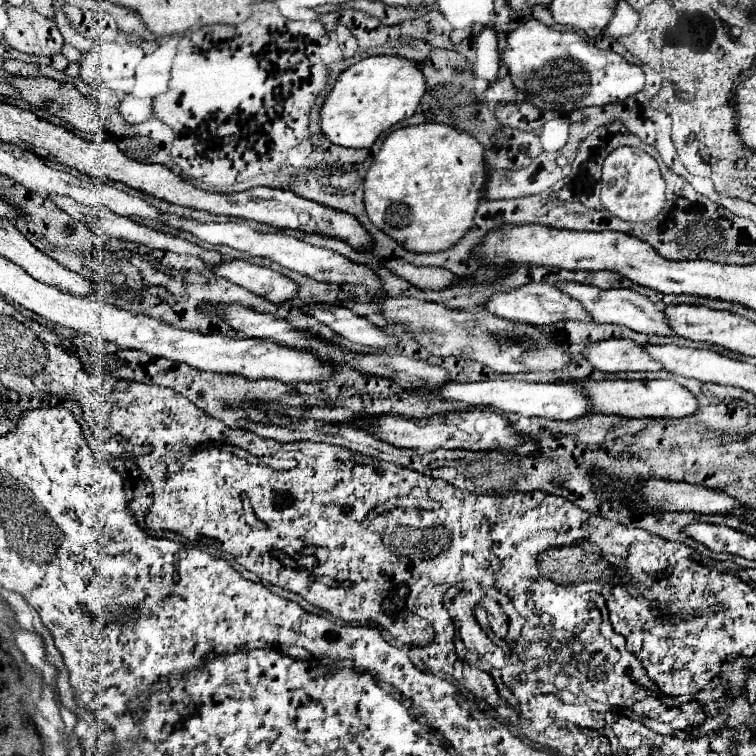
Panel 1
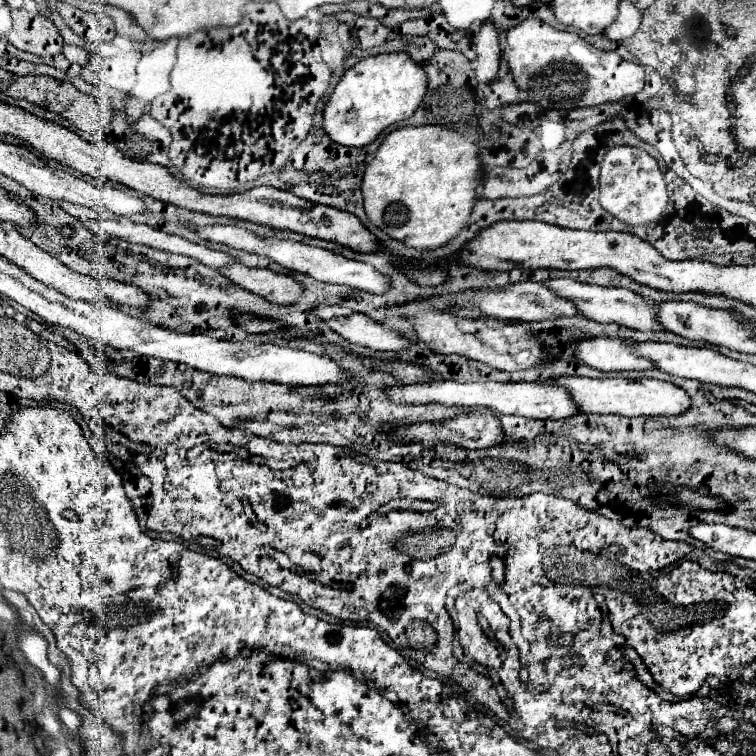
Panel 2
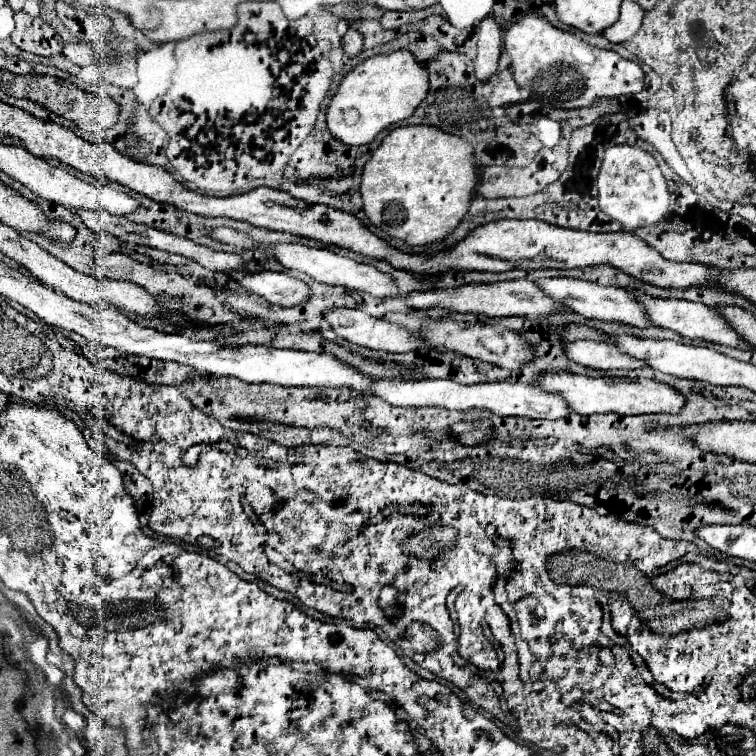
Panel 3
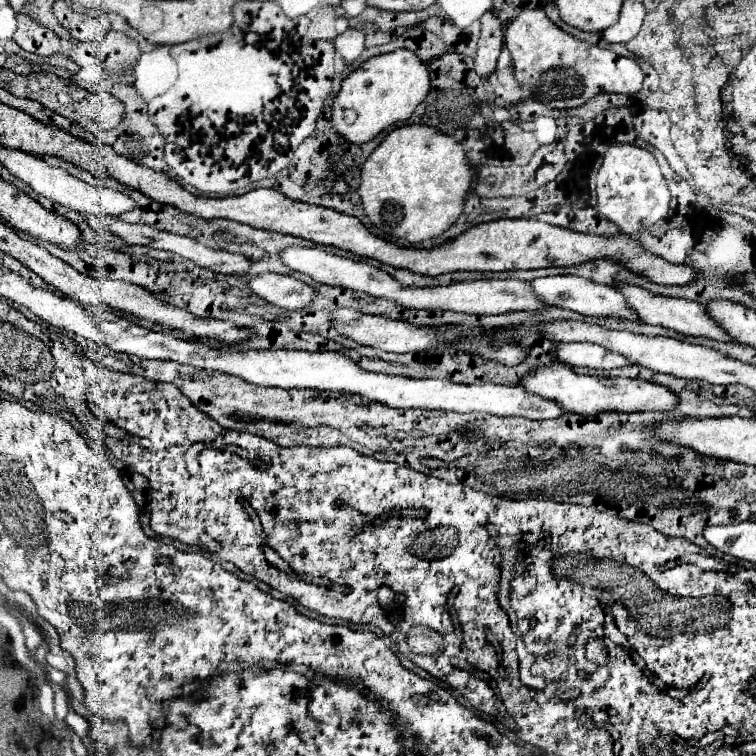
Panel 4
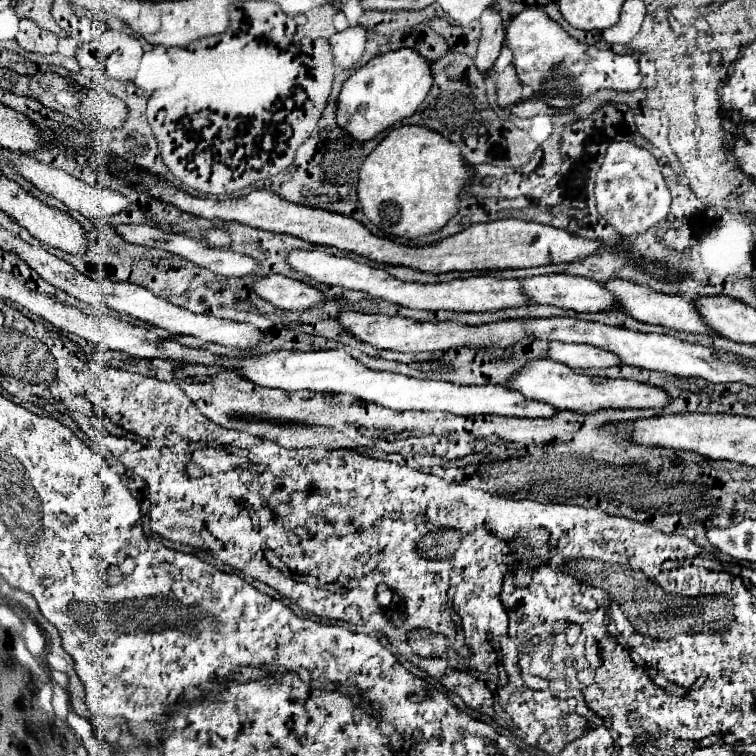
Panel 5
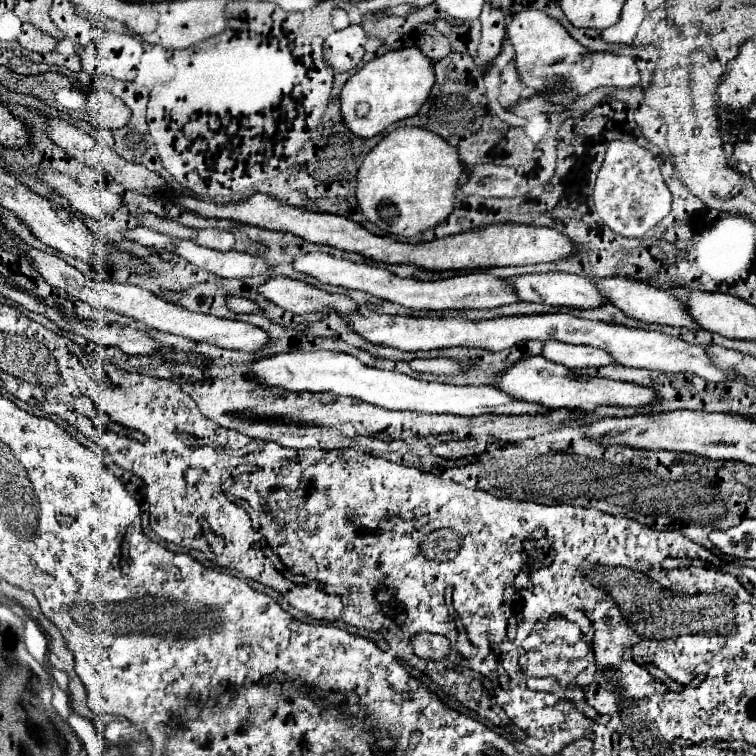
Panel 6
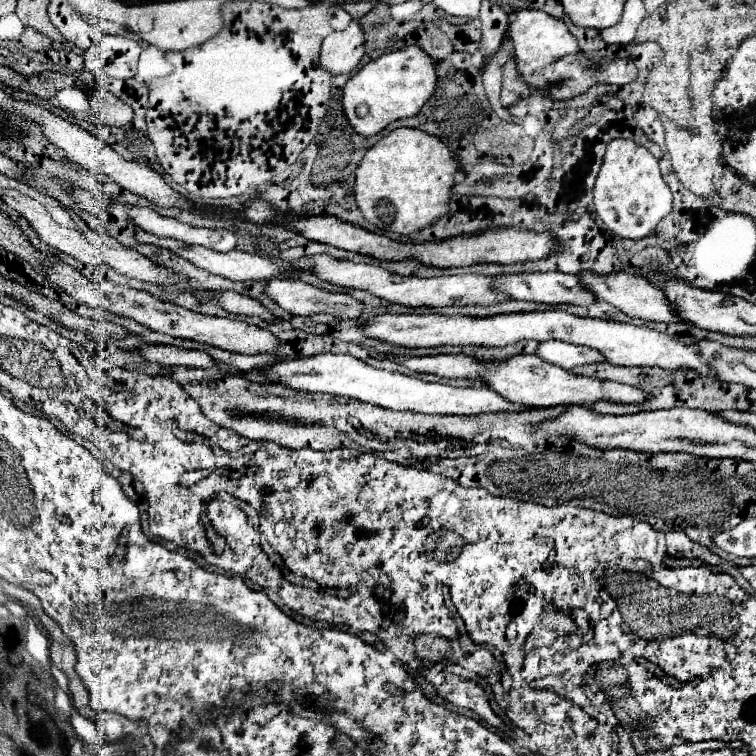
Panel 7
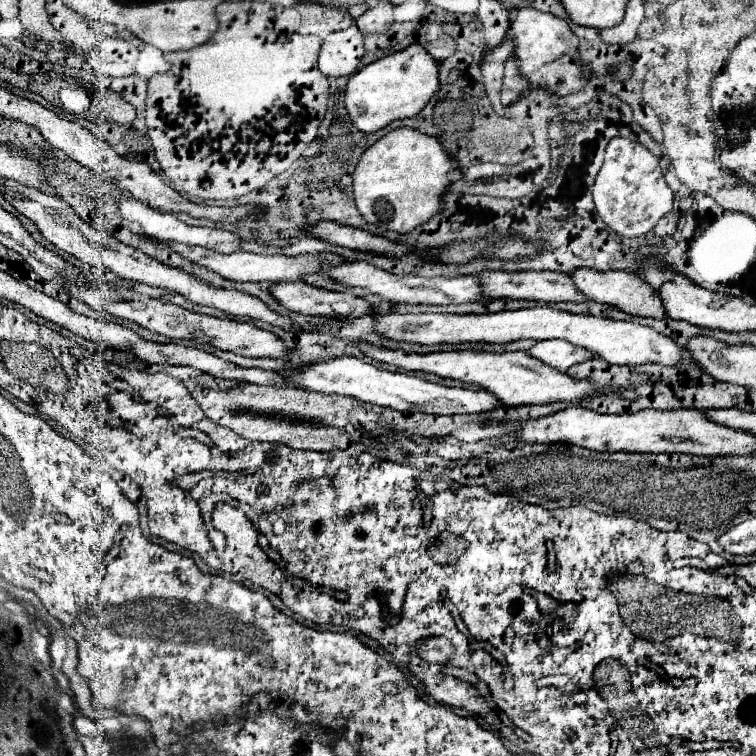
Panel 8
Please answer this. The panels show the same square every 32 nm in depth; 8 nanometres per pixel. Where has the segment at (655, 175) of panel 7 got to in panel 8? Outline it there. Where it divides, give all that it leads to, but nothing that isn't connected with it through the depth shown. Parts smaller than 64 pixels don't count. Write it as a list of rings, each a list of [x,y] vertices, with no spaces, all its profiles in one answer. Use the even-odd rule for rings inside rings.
[[[612,138],[606,146],[604,166],[592,186],[596,212],[618,234],[634,238],[656,226],[656,222],[672,210],[674,194],[664,180],[658,158],[638,142],[628,138]]]

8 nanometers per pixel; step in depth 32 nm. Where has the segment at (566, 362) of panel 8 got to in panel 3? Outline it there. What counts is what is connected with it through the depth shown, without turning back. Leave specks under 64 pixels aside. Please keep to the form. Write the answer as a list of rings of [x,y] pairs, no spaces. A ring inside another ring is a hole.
[[[578,340],[572,344],[564,344],[562,352],[568,360],[596,370],[614,370],[614,368],[642,368],[644,362],[622,354],[608,342],[590,342]]]

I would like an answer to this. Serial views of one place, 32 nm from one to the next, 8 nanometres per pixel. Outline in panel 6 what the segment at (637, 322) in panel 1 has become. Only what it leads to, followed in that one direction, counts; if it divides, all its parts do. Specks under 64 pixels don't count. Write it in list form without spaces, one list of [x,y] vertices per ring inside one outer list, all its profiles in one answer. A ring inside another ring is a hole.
[[[548,272],[504,278],[520,300],[568,308],[596,308],[604,302],[596,286],[578,274]]]

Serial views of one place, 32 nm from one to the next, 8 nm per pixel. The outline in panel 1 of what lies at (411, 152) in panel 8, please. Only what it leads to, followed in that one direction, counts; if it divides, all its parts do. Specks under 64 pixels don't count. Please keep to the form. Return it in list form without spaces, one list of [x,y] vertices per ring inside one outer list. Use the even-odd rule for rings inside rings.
[[[446,124],[406,126],[390,132],[382,142],[380,152],[374,156],[364,178],[364,206],[372,224],[404,248],[416,252],[438,252],[456,244],[456,240],[472,226],[484,182],[484,148],[470,134]]]

